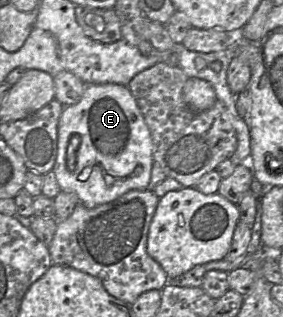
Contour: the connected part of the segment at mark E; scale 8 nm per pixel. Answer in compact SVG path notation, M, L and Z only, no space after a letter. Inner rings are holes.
M90 84L86 86L80 101L65 106L58 123L57 156L52 171L61 191L74 193L79 203L87 208L109 203L130 190L144 190L150 185L153 160L153 141L150 130L126 85ZM73 134L80 136L76 154L75 169L70 171L66 165L67 145Z

